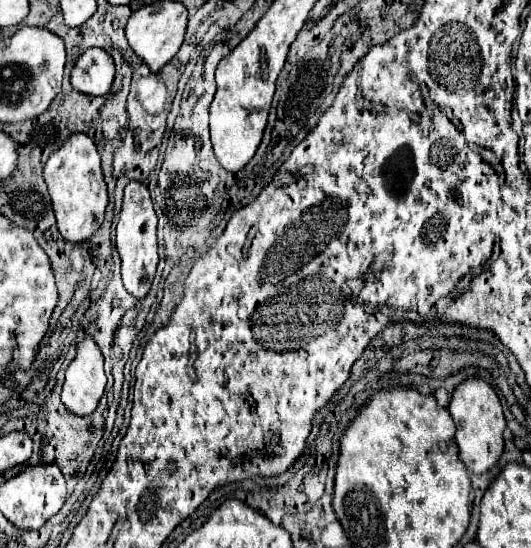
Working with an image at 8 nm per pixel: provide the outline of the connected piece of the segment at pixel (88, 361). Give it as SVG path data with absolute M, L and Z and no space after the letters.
M85 337L67 367L61 401L75 415L91 415L105 391L105 383L103 353L91 337Z

